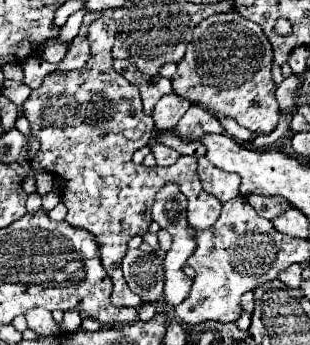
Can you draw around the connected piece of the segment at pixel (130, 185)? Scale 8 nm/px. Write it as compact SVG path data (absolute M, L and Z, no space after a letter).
M101 16L89 24L87 40L91 46L91 60L81 70L49 74L39 88L31 90L31 96L23 104L23 114L31 124L33 136L37 136L41 142L39 152L29 160L29 164L65 178L65 220L97 236L103 268L113 280L111 302L115 306L139 310L141 300L127 286L121 274L121 260L127 254L127 240L135 234L143 236L149 230L151 204L157 190L169 182L177 184L191 202L191 226L201 230L219 218L221 202L201 188L197 176L197 158L205 152L197 140L183 142L173 132L163 132L157 136L157 142L177 150L179 154L191 154L187 156L187 164L149 168L135 166L131 162L133 152L151 142L151 116L145 116L141 108L139 88L113 70L111 48L115 40L115 22L107 16Z

